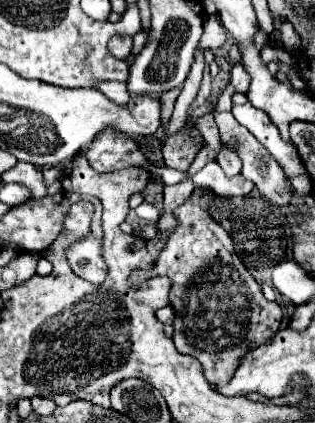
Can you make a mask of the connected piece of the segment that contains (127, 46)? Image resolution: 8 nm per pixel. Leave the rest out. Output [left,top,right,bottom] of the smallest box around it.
[109,35,131,61]

